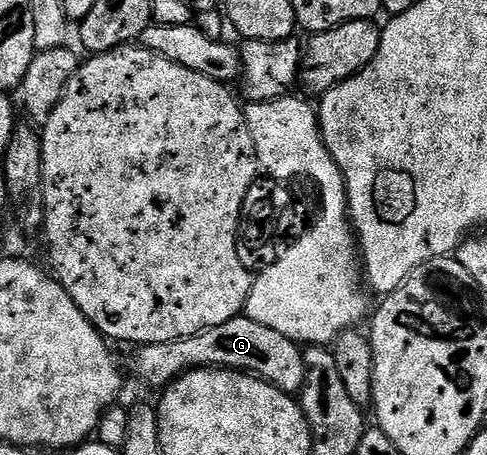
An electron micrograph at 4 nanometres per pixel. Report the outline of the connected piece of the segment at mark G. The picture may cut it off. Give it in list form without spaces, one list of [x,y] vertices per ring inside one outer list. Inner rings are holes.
[[[244,316],[227,320],[227,324],[219,324],[190,338],[143,346],[136,352],[138,354],[133,358],[133,366],[138,376],[147,385],[158,388],[169,386],[176,378],[182,378],[188,370],[206,368],[256,374],[290,396],[300,395],[305,383],[305,356],[302,347],[287,336],[266,328],[264,324],[255,324],[255,320]]]

